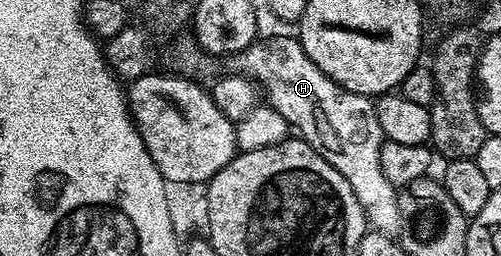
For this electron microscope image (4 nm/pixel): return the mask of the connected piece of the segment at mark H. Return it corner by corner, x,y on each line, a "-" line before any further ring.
297,36
263,37
256,39
244,51
234,54
228,61
229,72
239,73
241,77
249,77
255,82
264,94
265,104
271,105
280,115
284,115
287,126
297,131
302,140
319,153
325,161
332,163
344,179
348,179
348,187
352,187
352,195
360,203
360,207
366,210
366,220
375,230
390,231
398,224
398,195
396,187
384,179
380,171
380,147
384,140
382,128
376,119
374,111
375,102
371,98
348,91
340,87
304,51
301,41

